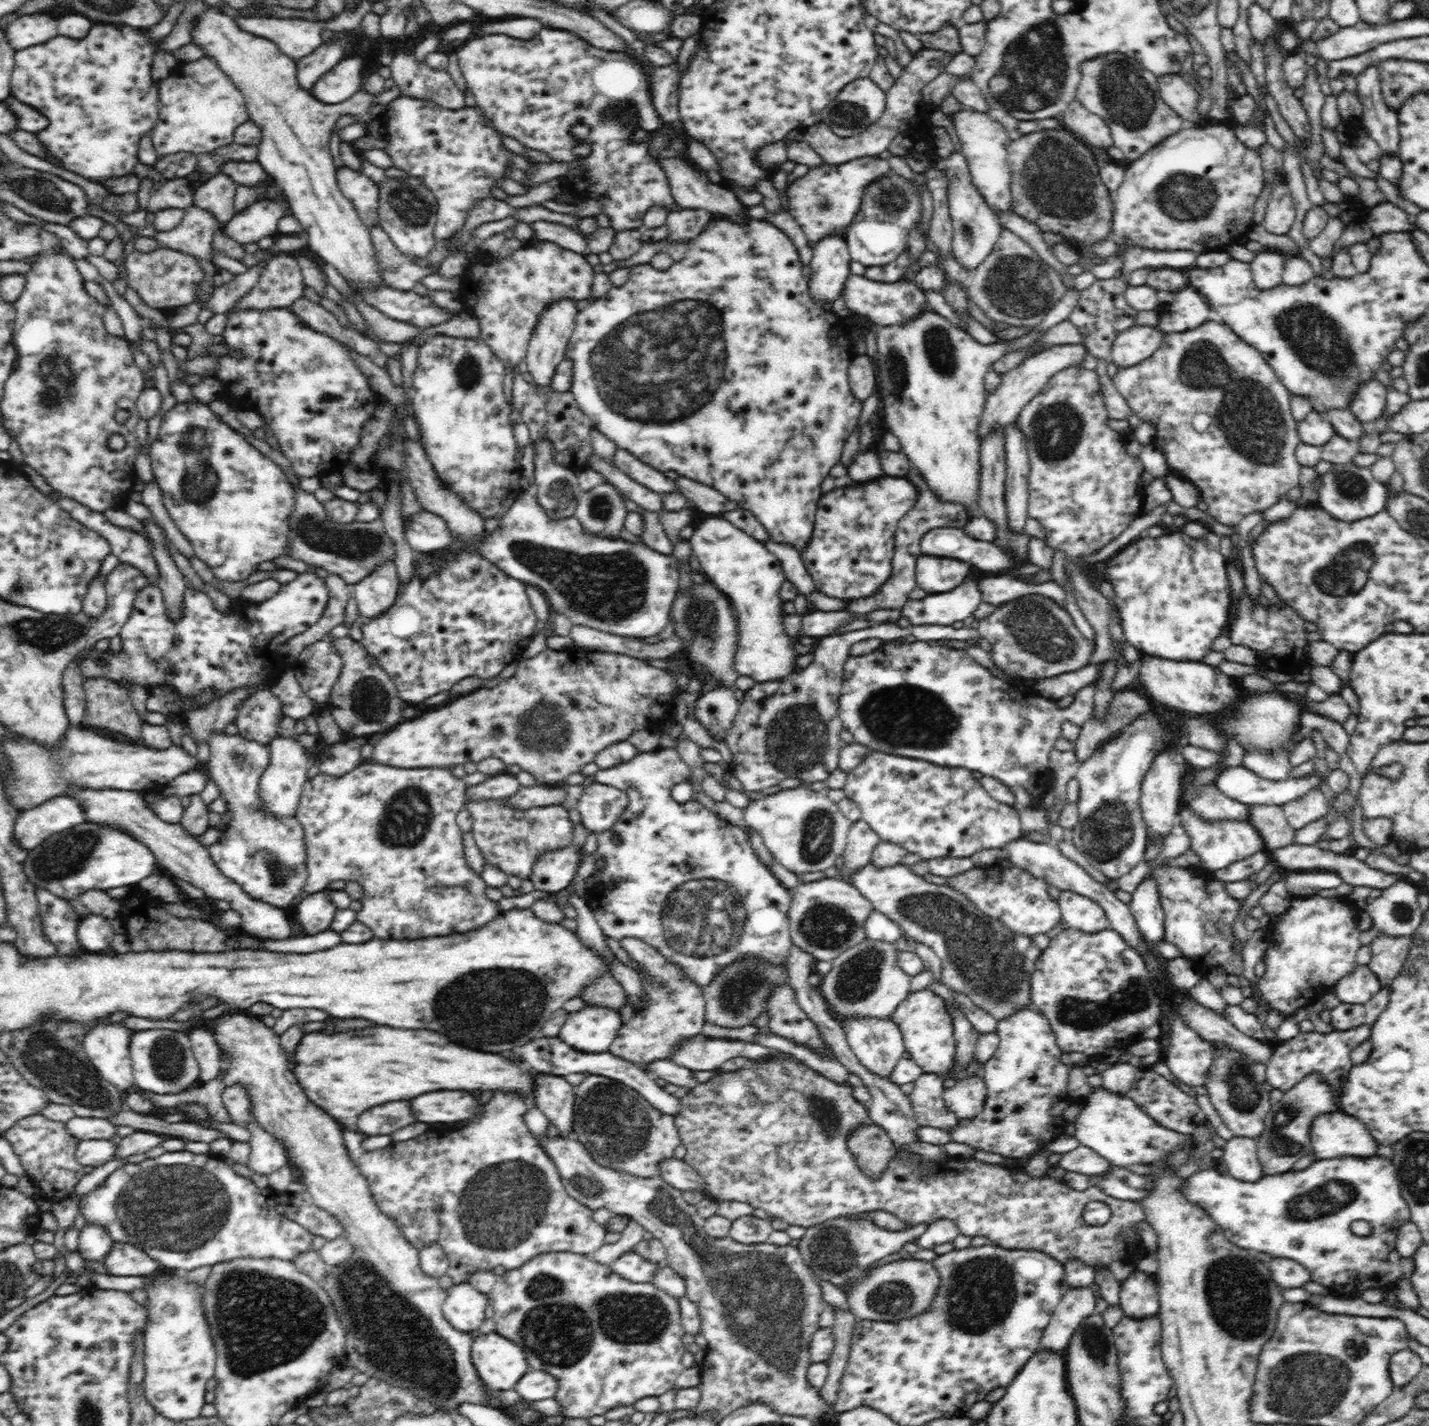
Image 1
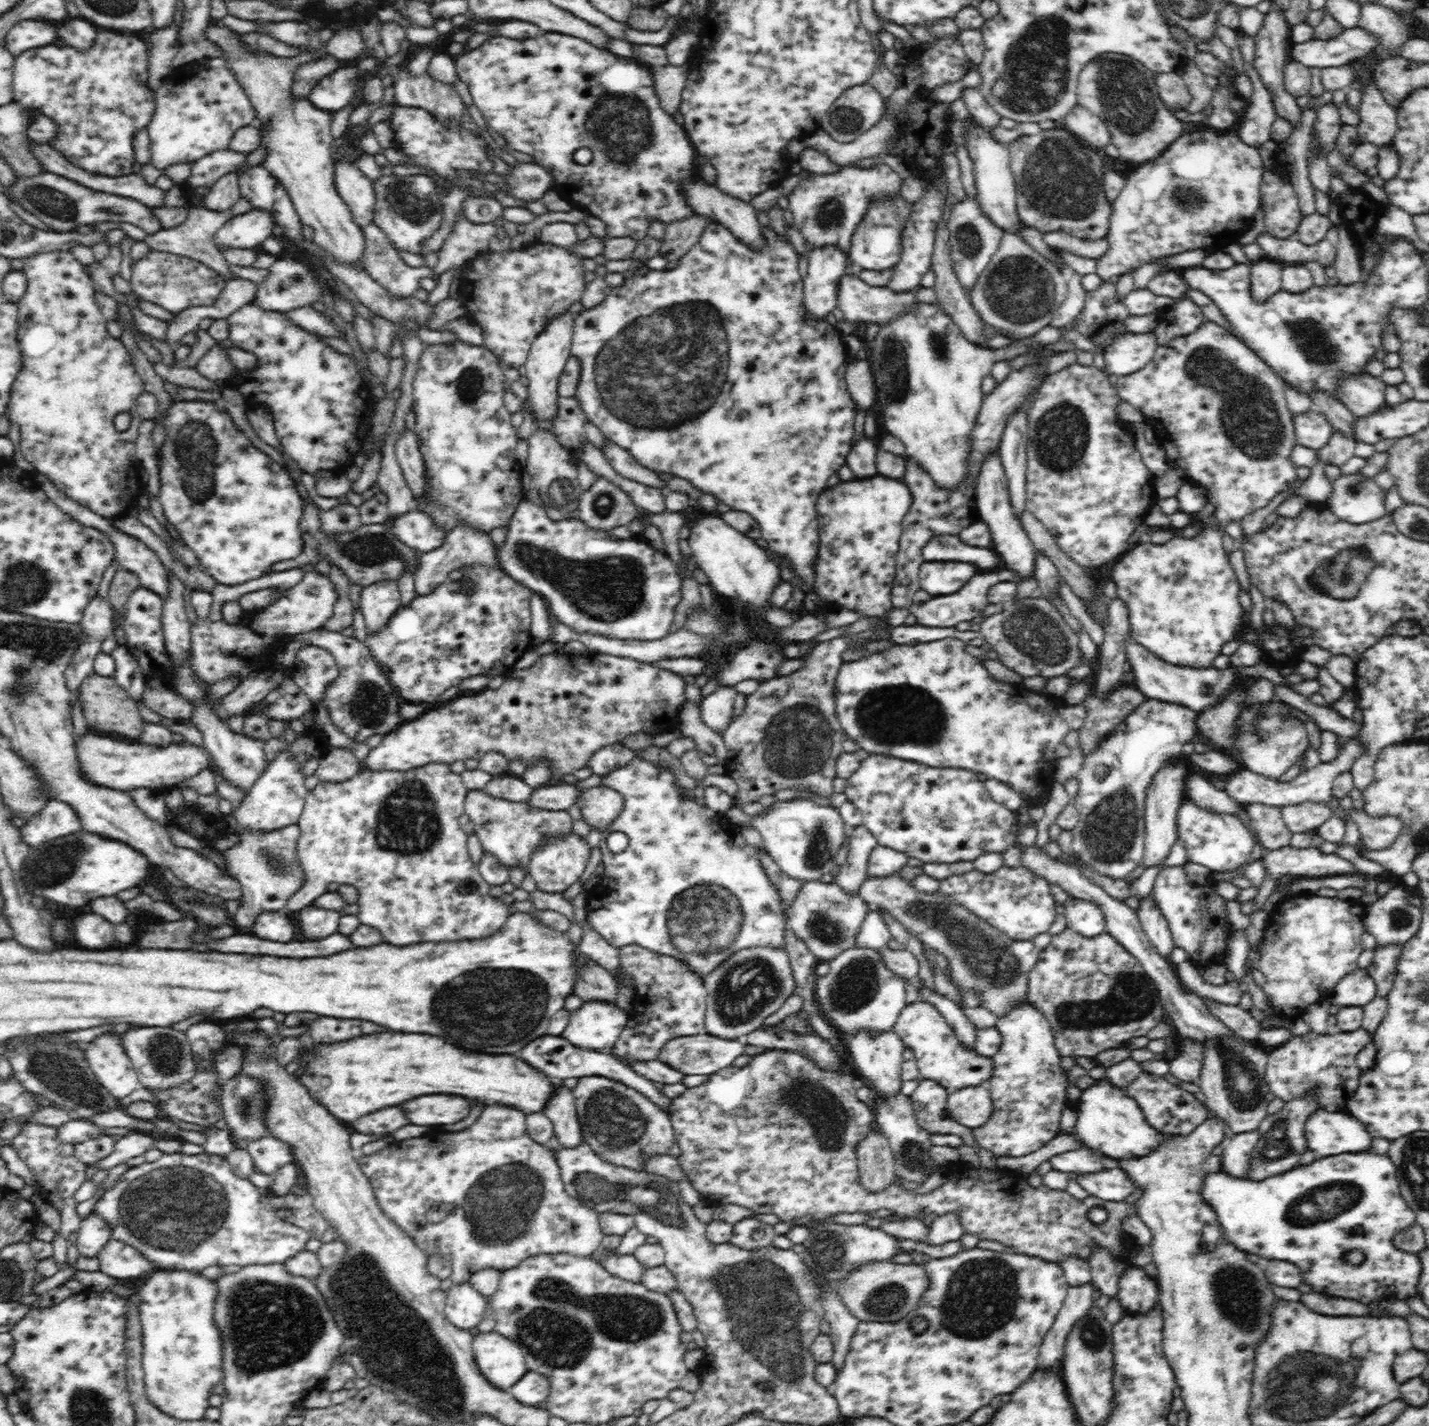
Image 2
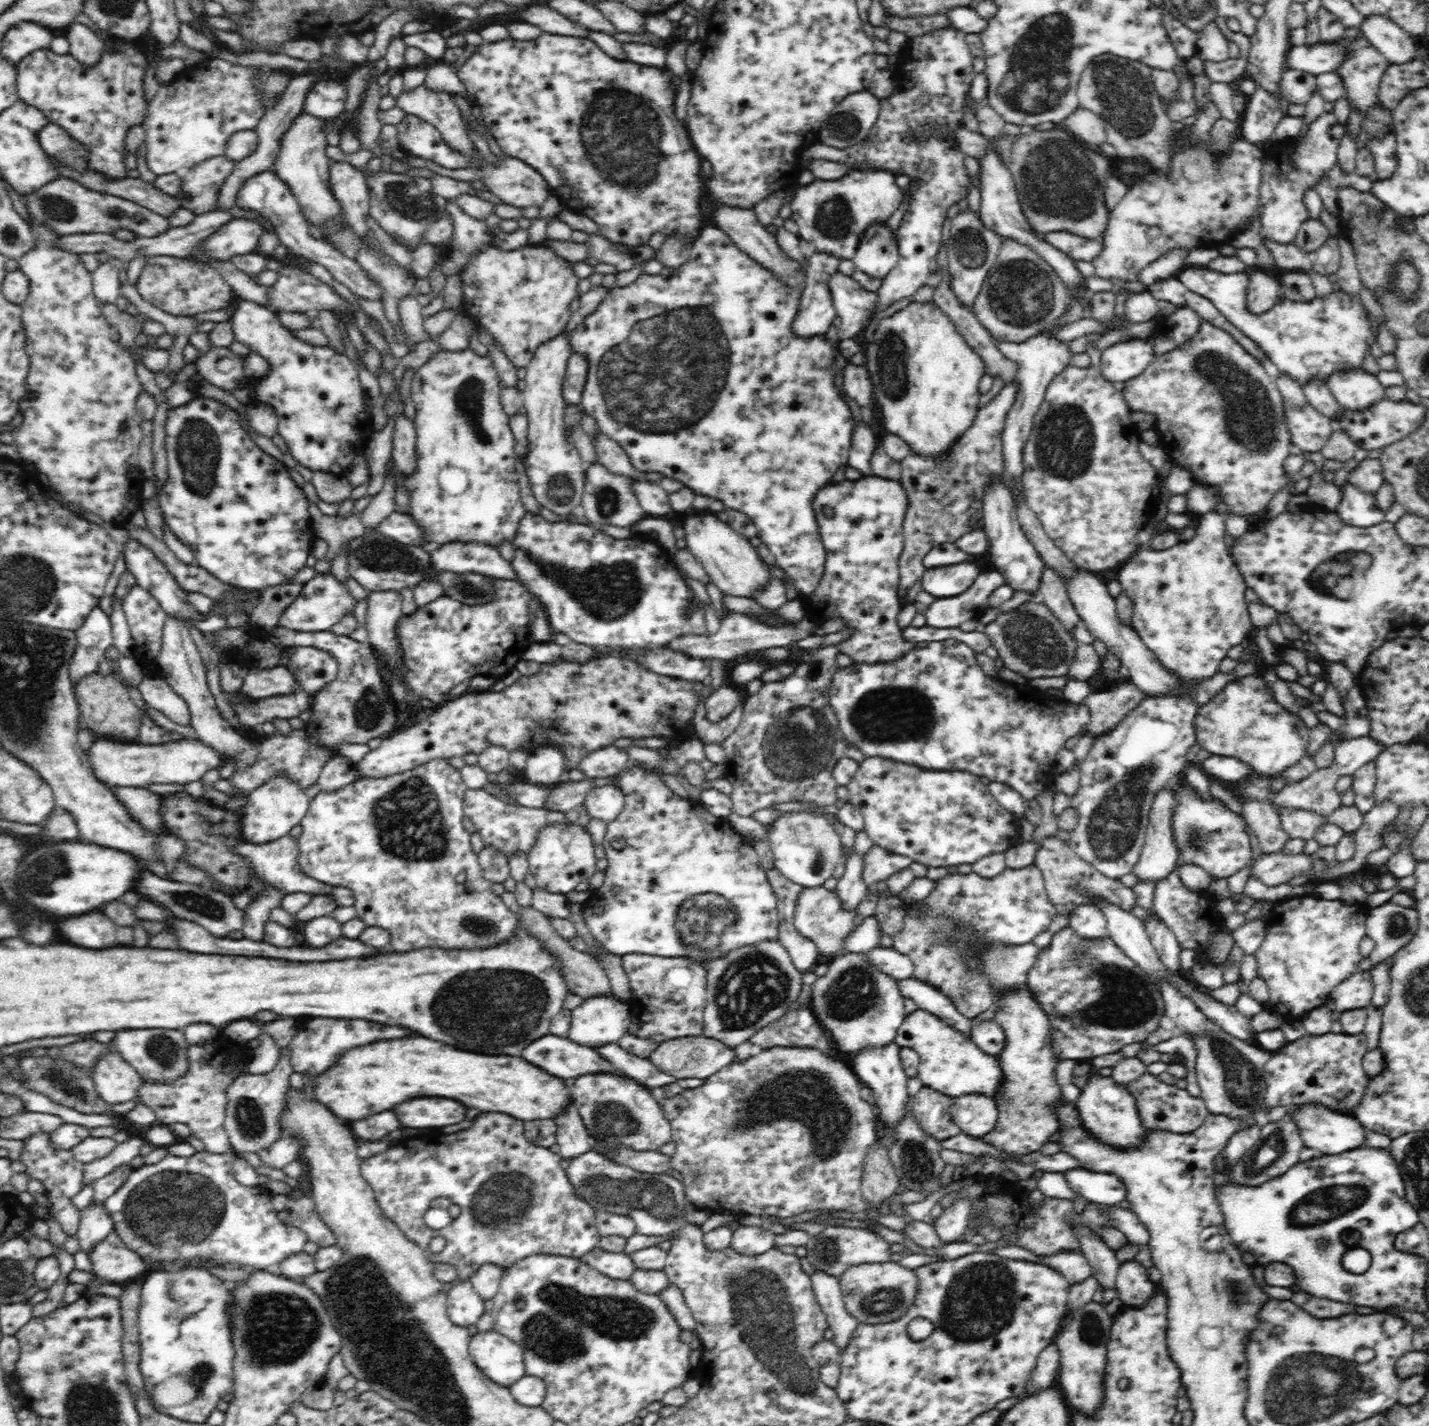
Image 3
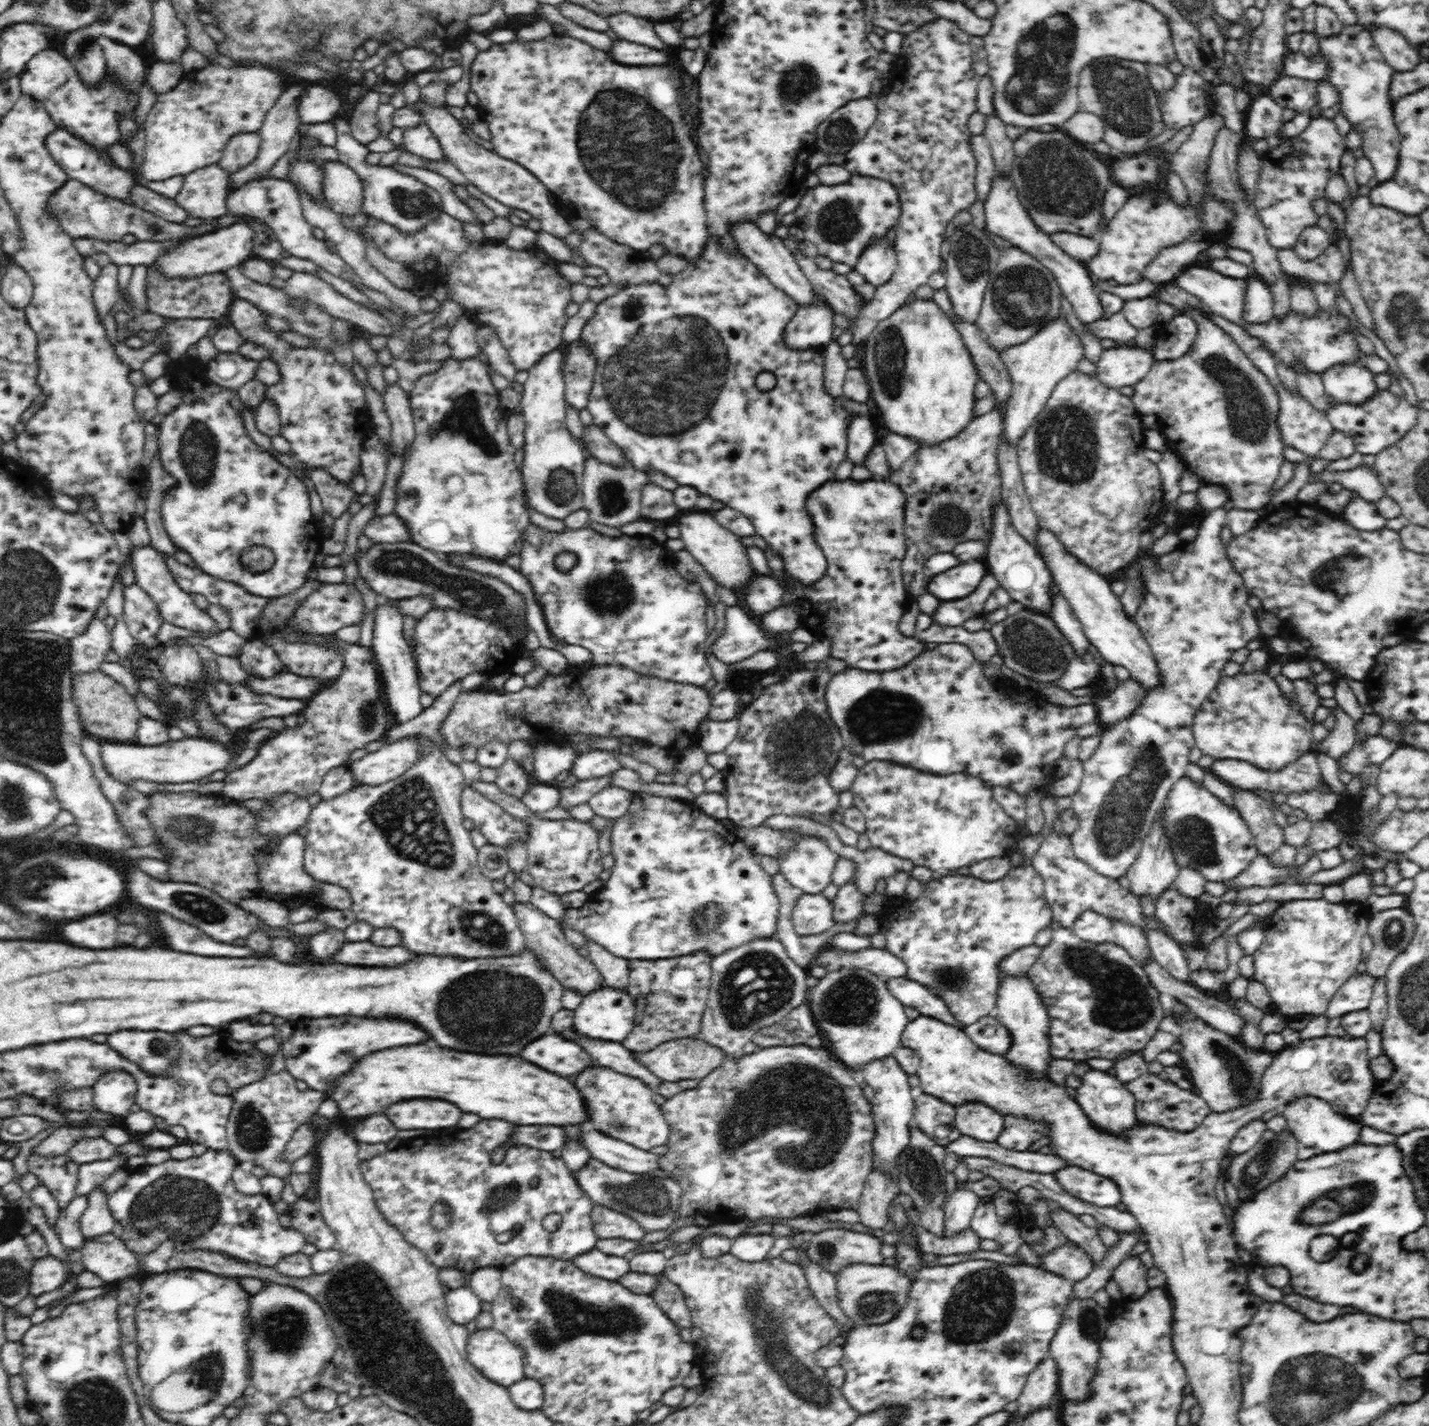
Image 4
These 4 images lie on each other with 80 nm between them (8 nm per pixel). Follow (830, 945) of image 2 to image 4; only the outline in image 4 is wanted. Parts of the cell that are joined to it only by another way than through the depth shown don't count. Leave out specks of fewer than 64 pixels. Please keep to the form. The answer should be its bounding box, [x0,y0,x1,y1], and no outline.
[791,894,836,940]

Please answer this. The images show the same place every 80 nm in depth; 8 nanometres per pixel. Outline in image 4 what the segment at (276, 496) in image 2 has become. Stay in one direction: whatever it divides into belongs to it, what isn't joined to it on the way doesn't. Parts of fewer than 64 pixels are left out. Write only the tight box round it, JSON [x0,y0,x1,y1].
[157,381,326,599]

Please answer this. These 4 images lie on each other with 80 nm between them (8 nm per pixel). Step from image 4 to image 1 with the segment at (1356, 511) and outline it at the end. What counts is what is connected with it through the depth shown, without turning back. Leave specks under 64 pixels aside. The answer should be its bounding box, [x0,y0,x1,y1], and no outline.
[1317,463,1387,522]

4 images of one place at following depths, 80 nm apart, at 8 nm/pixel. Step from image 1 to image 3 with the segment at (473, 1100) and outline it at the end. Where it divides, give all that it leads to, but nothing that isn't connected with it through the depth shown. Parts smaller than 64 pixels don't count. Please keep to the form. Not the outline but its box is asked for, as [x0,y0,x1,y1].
[396,1098,466,1128]

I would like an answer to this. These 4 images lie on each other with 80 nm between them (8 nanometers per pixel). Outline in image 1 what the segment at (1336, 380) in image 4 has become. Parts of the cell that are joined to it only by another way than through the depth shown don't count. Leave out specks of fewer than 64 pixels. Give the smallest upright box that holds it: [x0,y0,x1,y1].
[1349,378,1387,425]

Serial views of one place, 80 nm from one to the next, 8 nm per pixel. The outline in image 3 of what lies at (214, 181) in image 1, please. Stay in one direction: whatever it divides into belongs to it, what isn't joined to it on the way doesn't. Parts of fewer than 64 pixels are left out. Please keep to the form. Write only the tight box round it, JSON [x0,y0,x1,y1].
[217,69,322,210]

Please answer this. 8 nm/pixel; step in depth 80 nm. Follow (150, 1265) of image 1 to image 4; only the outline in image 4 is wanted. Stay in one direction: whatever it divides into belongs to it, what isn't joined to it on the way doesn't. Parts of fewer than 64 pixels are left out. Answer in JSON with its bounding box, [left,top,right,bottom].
[80,1233,142,1284]

